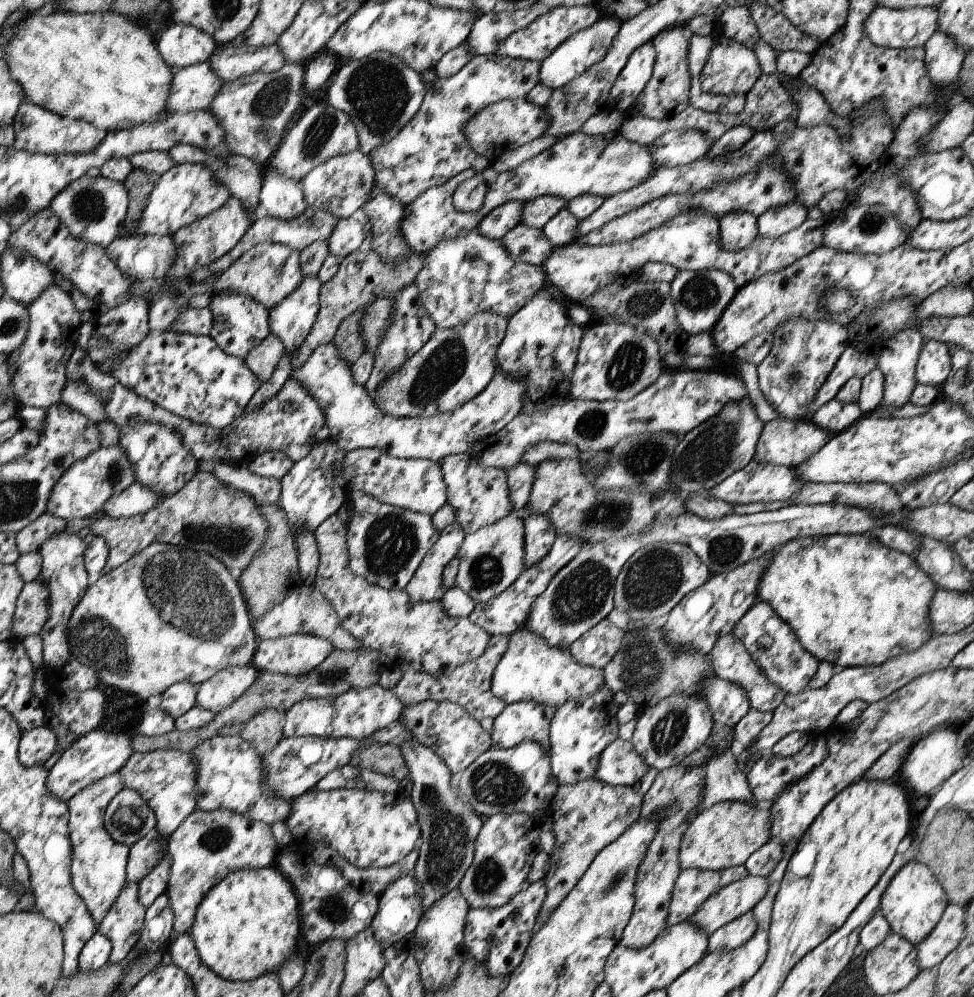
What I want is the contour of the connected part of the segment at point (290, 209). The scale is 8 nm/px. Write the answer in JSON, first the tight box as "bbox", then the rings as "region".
{"bbox":[253,168,309,221],"region":[[[272,168],[267,171],[270,173],[264,178],[259,203],[253,212],[255,218],[272,217],[285,221],[298,218],[309,207],[303,186]]]}

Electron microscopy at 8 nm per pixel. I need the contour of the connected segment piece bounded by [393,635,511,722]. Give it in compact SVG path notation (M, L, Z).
M491 635L490 644L477 659L468 661L454 672L437 677L436 675L408 669L403 672L400 682L393 688L394 694L405 707L427 700L442 702L447 700L463 706L478 722L482 718L496 718L507 705L491 691L491 678L497 662L502 658L509 645L510 635Z

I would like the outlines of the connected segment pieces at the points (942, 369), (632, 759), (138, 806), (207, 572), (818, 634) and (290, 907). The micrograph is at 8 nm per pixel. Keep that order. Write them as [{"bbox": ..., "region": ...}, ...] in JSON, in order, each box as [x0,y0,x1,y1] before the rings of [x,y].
[{"bbox":[916,340,951,389],"region":[[[926,340],[916,365],[917,381],[941,389],[950,371],[951,356],[948,345],[937,340]]]},{"bbox":[595,737,650,787],"region":[[[618,737],[601,752],[595,777],[609,785],[632,787],[640,783],[640,779],[648,770],[650,770],[650,767],[634,750],[634,745],[631,741],[625,741]]]},{"bbox":[105,789,157,847],"region":[[[122,789],[105,814],[105,826],[117,843],[129,847],[155,828],[157,818],[134,789]]]},{"bbox":[69,543,257,700],"region":[[[152,543],[112,572],[108,572],[108,574],[100,576],[95,581],[91,581],[87,594],[78,604],[69,622],[71,659],[76,659],[78,662],[92,667],[96,672],[100,672],[100,680],[106,682],[108,686],[116,686],[116,688],[126,690],[130,694],[136,694],[136,696],[140,696],[144,700],[161,695],[176,683],[188,681],[195,686],[199,686],[203,682],[210,681],[222,669],[243,667],[246,664],[250,664],[252,658],[255,658],[254,652],[257,652],[256,636],[254,636],[255,628],[252,628],[252,620],[248,616],[249,608],[246,608],[247,602],[244,602],[242,592],[240,592],[240,588],[238,588],[238,584],[236,584],[236,580],[232,578],[232,575],[229,568],[210,553],[181,547],[180,545]]]},{"bbox":[758,534,938,669],"region":[[[869,534],[864,535],[828,535],[819,537],[806,537],[791,540],[775,554],[771,565],[764,573],[759,582],[758,600],[767,602],[784,622],[790,625],[790,628],[796,633],[800,644],[814,657],[818,662],[828,661],[837,669],[846,667],[867,667],[884,664],[887,660],[919,649],[925,642],[928,642],[933,634],[932,623],[929,621],[929,609],[938,590],[932,577],[925,573],[919,564],[906,553],[884,546],[877,538]]]},{"bbox":[191,865,300,981],"region":[[[272,865],[261,869],[240,869],[214,886],[197,911],[191,937],[204,964],[228,981],[254,981],[266,973],[276,973],[290,959],[300,934],[300,902],[290,882]]]}]

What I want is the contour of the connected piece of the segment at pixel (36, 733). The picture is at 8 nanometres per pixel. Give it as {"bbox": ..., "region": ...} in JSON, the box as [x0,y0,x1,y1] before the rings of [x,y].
{"bbox":[18,724,57,767],"region":[[[42,724],[28,733],[23,733],[19,742],[18,758],[27,767],[42,766],[57,748],[56,736]]]}

